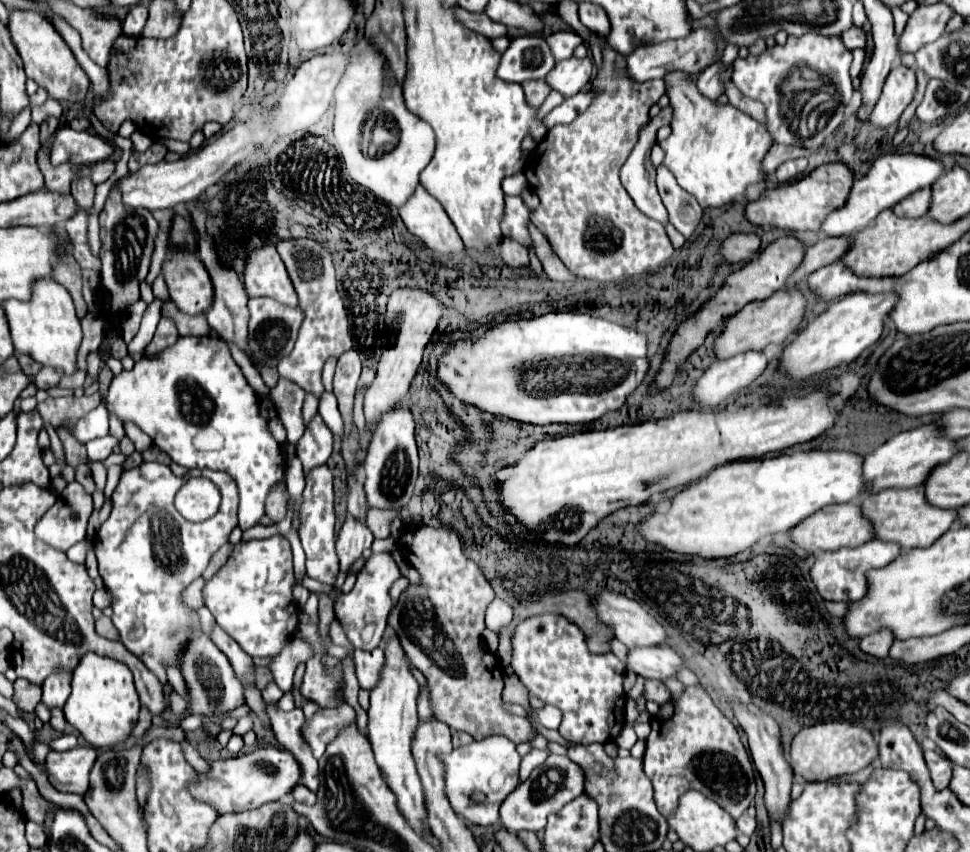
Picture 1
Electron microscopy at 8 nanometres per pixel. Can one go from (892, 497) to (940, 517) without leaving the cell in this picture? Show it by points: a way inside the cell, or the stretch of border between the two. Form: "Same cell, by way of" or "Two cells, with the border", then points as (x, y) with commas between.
Same cell, by way of (897, 509)

